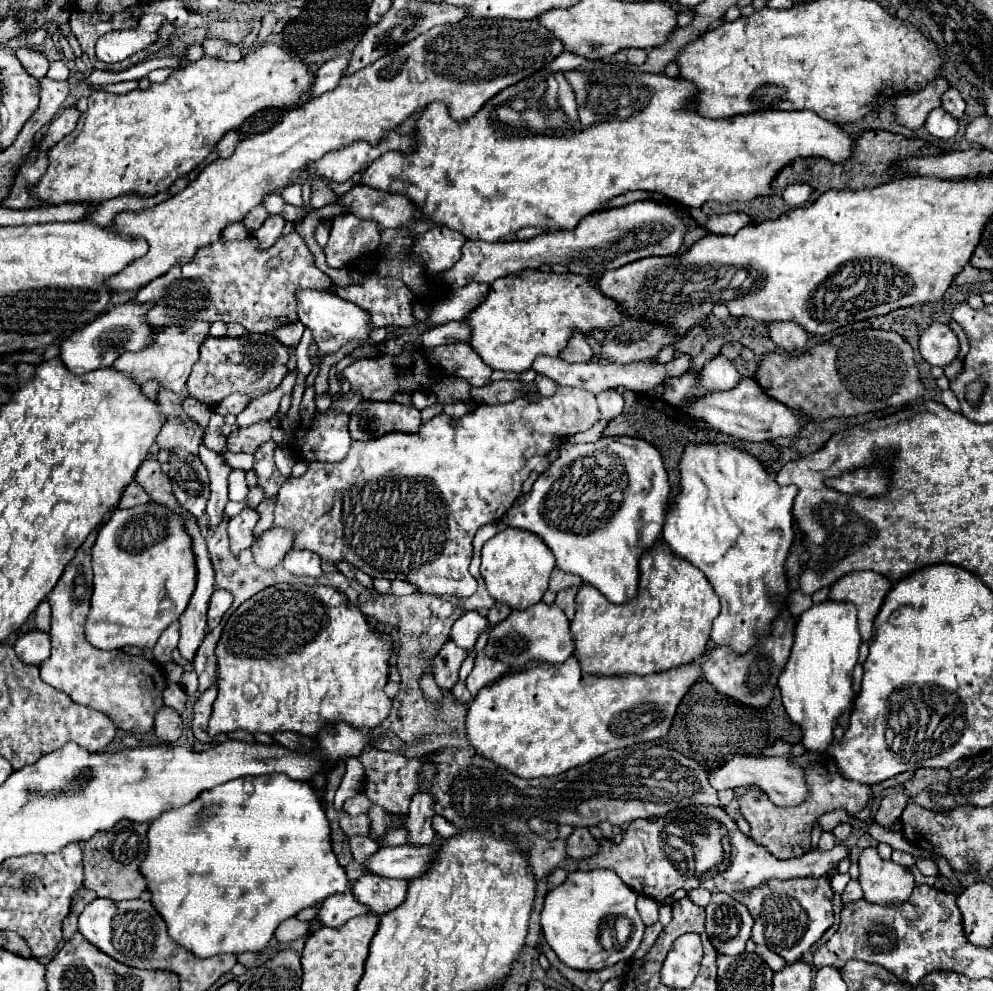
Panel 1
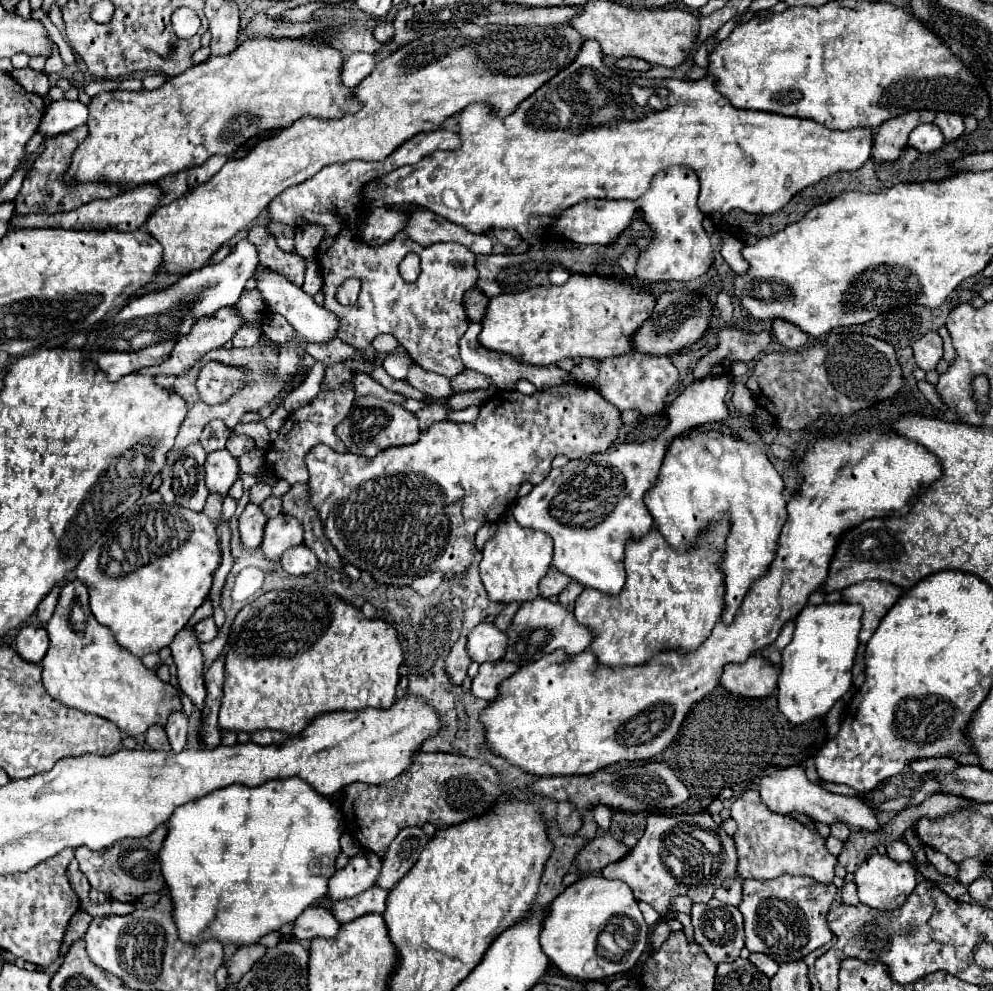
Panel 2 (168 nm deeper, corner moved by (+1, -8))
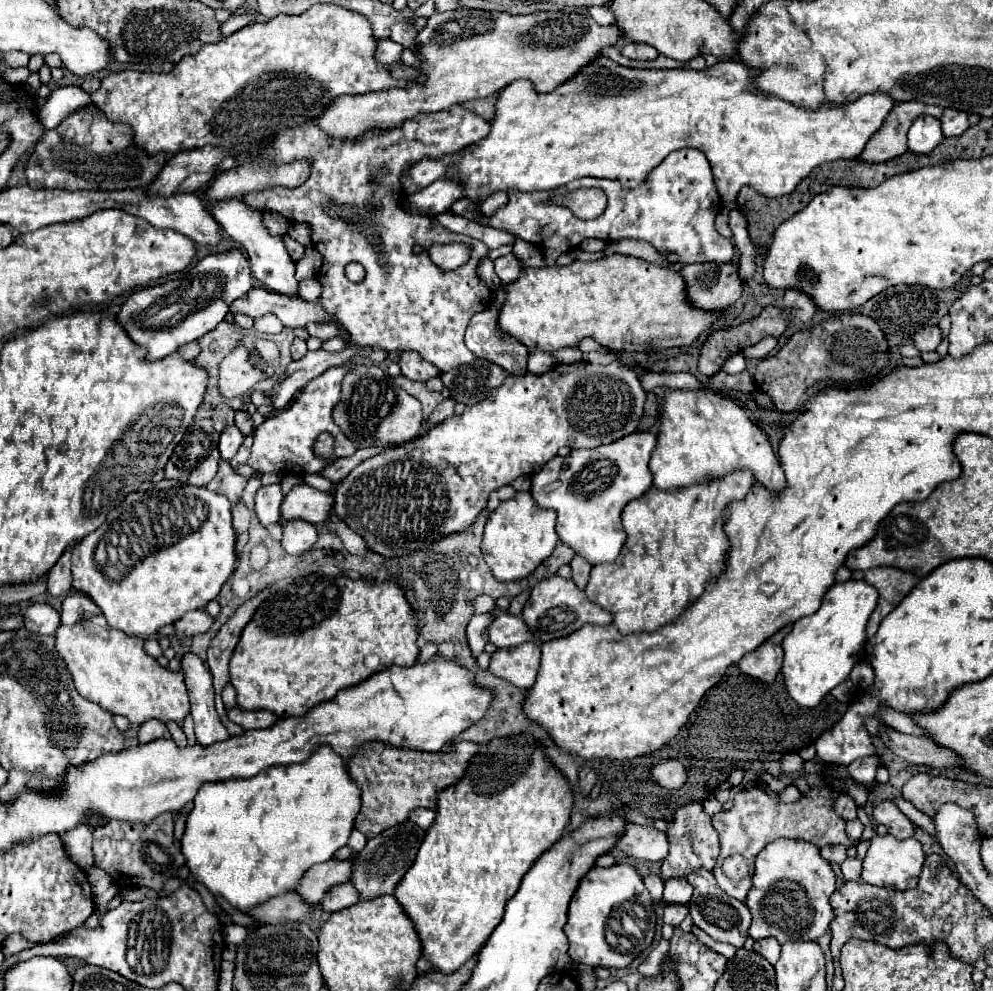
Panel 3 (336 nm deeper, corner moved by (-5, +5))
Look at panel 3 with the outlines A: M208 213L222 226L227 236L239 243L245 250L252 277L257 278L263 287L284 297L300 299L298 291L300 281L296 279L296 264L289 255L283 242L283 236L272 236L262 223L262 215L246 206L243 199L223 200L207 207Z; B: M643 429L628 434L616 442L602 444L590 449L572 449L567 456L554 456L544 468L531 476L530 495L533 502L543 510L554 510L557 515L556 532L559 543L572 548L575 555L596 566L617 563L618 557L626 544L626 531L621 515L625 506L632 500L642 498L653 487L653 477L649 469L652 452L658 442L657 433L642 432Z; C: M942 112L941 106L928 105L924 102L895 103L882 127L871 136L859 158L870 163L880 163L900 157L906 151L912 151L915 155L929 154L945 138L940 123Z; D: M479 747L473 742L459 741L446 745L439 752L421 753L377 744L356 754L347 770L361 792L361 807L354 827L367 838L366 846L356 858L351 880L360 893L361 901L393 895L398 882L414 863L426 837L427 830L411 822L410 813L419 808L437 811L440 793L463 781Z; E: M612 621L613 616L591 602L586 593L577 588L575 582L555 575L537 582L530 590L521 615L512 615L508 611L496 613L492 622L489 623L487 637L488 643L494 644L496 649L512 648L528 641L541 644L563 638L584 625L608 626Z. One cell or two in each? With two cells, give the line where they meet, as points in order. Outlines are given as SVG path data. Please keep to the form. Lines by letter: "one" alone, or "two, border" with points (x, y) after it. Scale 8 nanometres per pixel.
A: one
B: one
C: two, border (939, 119), (934, 115), (923, 114), (910, 124), (907, 132), (909, 150)
D: two, border (408, 819), (392, 825), (367, 839)
E: two, border (521, 615), (527, 630), (535, 640)

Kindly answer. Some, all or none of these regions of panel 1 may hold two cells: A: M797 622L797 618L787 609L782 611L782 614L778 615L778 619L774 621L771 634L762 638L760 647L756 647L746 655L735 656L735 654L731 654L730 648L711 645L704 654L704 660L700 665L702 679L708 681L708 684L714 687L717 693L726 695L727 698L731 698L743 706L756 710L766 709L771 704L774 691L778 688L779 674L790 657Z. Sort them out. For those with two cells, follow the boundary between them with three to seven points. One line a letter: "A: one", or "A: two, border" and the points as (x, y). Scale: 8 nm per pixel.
A: one

